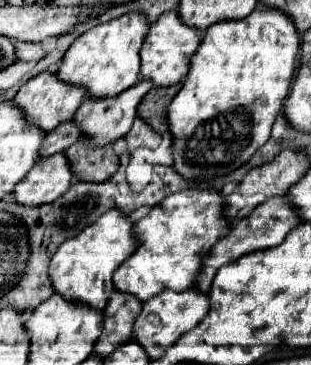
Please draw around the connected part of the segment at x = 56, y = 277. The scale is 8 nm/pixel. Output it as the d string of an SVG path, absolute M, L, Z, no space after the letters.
M105 212L97 224L85 228L79 236L65 240L51 258L47 274L53 290L67 302L79 302L95 310L105 308L105 300L113 292L111 276L127 260L127 256L135 252L135 246L131 218L121 216L121 212Z

